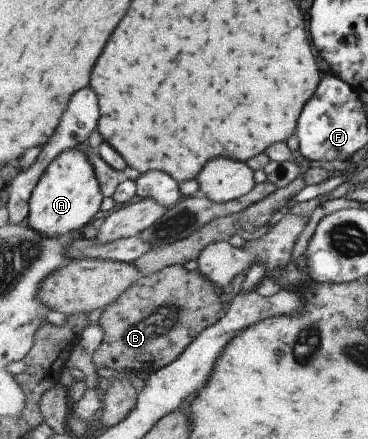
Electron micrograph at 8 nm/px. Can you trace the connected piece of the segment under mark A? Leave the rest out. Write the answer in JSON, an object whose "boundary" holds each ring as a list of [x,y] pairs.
{"boundary":[[[68,149],[41,176],[30,199],[27,224],[51,239],[78,235],[85,225],[101,215],[103,198],[91,157],[83,149]]]}

